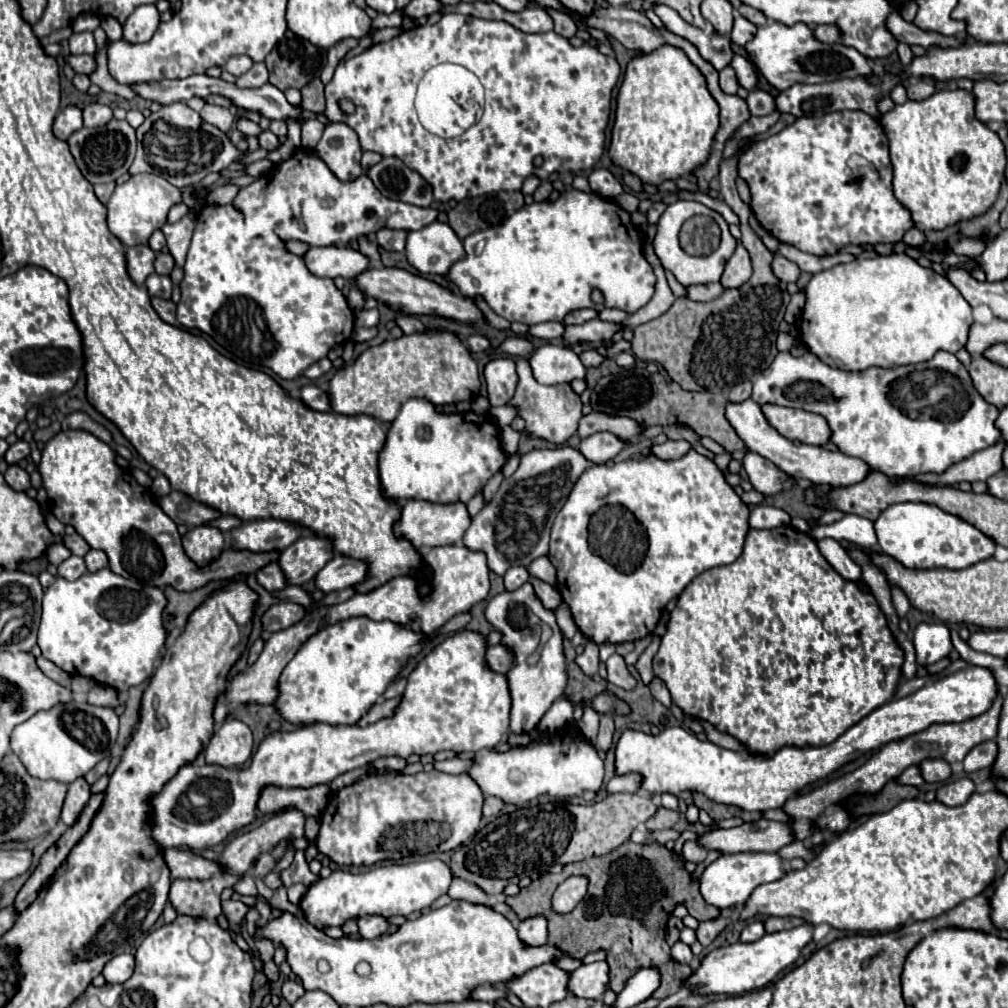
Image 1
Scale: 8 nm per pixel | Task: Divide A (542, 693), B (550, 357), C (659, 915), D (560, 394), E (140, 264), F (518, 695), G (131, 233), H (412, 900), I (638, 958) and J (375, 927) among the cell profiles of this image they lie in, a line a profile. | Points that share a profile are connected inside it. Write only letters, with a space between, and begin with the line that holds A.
A F
B
C I
D
E
G
H
J

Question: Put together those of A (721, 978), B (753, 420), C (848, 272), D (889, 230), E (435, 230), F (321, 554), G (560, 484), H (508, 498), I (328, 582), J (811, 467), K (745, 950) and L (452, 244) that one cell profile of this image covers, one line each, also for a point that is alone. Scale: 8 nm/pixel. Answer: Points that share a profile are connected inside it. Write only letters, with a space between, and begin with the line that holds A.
A K
B J
C
D
E L
F
G H
I

